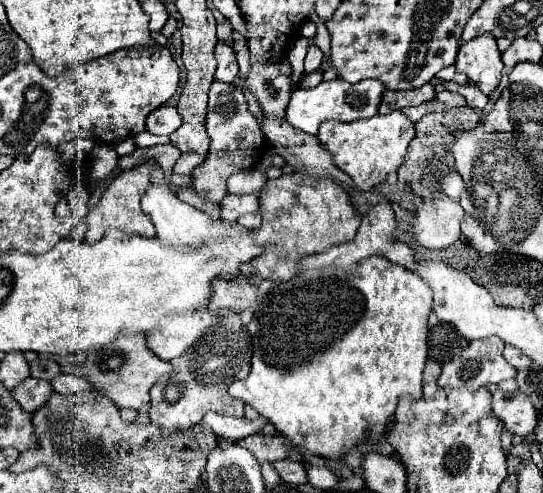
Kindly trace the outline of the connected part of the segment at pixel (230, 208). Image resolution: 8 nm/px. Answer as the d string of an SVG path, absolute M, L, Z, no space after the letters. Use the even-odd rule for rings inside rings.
M226 194L220 202L220 208L222 208L222 212L220 212L222 220L236 222L240 216L258 210L258 196L254 196L254 194L244 194L244 196Z

